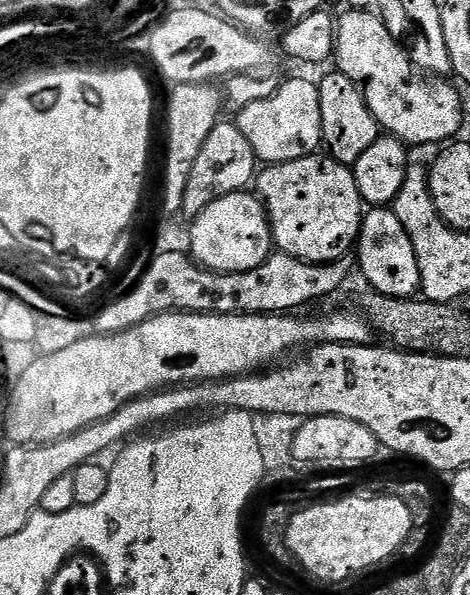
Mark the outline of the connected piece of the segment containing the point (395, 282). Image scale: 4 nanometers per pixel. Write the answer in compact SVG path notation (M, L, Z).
M373 206L366 211L361 220L361 237L355 245L356 256L361 276L372 291L400 300L412 300L421 292L415 246L411 246L411 238L407 238L407 230L403 230L403 222L399 222L392 207Z

